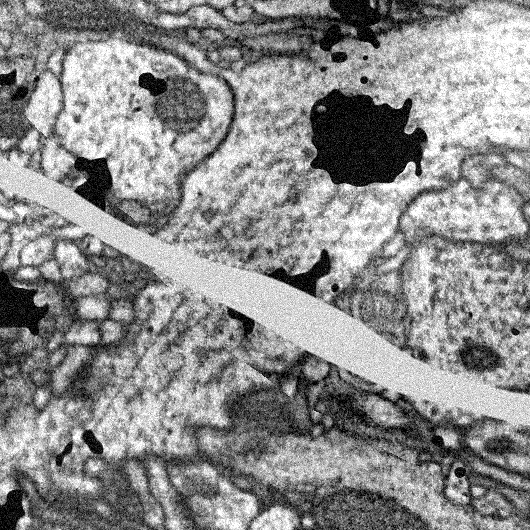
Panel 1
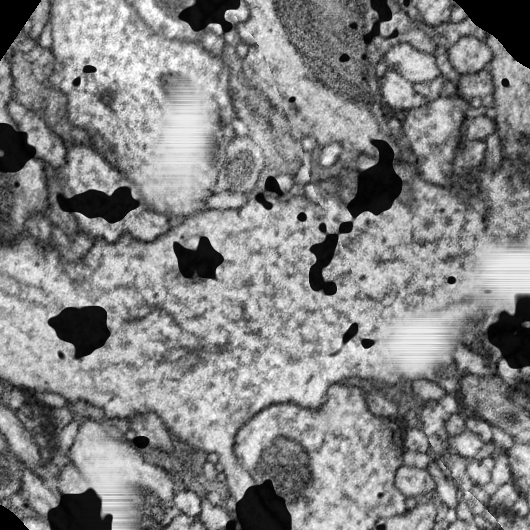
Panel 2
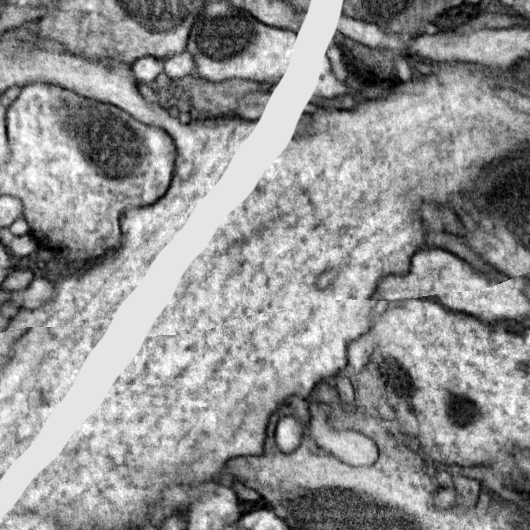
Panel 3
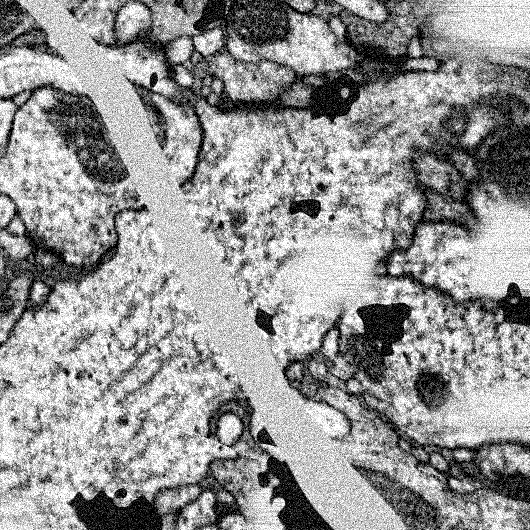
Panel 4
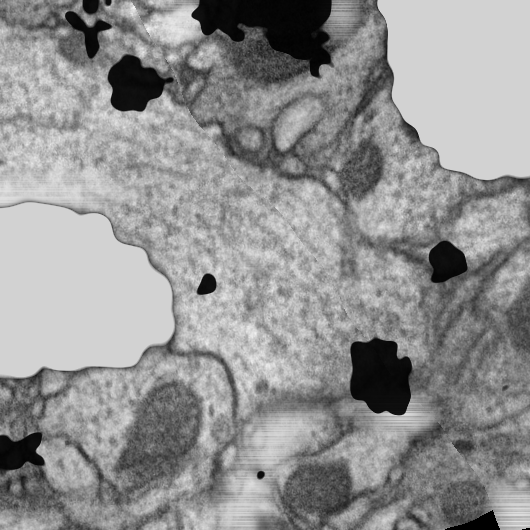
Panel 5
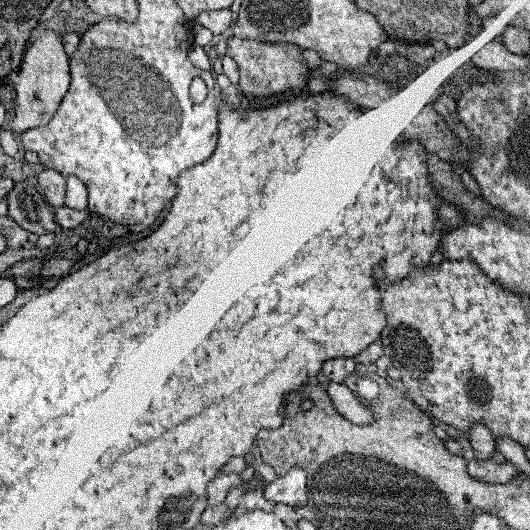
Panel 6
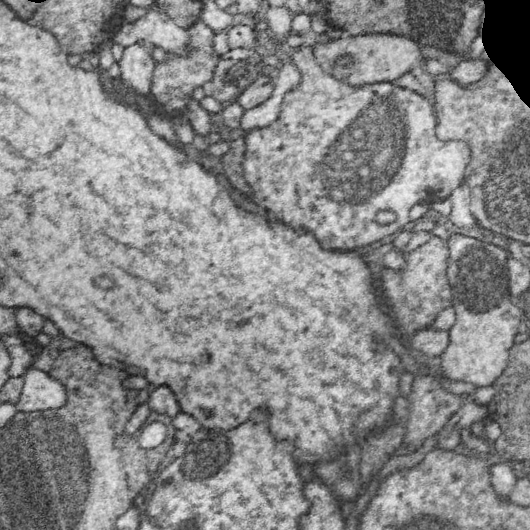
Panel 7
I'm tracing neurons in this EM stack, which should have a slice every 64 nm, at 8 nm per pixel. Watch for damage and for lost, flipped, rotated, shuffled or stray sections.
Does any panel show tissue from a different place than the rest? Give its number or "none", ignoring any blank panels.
none

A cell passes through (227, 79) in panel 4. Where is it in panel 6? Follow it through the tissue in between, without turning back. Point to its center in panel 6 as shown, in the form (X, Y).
(266, 71)

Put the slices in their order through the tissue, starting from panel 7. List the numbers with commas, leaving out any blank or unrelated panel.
7, 6, 5, 4, 3, 2, 1

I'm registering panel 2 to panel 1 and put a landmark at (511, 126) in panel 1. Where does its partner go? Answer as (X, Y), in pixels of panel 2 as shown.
(21, 252)

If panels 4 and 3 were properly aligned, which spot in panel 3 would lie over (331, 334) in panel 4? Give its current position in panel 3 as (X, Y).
(357, 352)

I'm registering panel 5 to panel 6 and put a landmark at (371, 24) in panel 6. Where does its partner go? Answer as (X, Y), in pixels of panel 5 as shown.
(405, 449)

